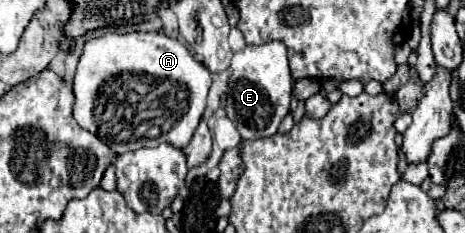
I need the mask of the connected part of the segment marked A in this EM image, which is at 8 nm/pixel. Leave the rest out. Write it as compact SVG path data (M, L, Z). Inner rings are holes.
M107 32L83 44L83 52L73 76L73 94L75 94L73 118L81 128L99 136L99 140L105 142L115 154L131 152L141 146L155 146L159 142L167 142L173 148L185 148L205 112L209 86L211 86L209 70L201 62L197 62L179 40L169 38L163 32L129 32L129 34ZM121 72L145 74L157 82L157 88L153 92L155 96L153 100L149 100L149 110L155 112L157 116L143 124L125 120L125 124L117 124L113 132L105 132L105 128L97 128L97 124L107 124L109 116L105 116L105 112L95 114L99 88L111 76L117 76ZM153 128L159 128L159 134L155 138L149 136L149 130Z

